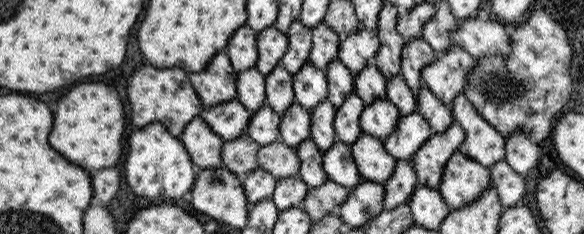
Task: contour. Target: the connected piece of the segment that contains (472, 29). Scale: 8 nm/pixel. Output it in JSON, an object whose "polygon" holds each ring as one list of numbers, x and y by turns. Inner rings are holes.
{"polygon":[[477,16,457,20,451,41,472,58,501,55,505,59,511,53,508,28,498,20,483,21]]}

